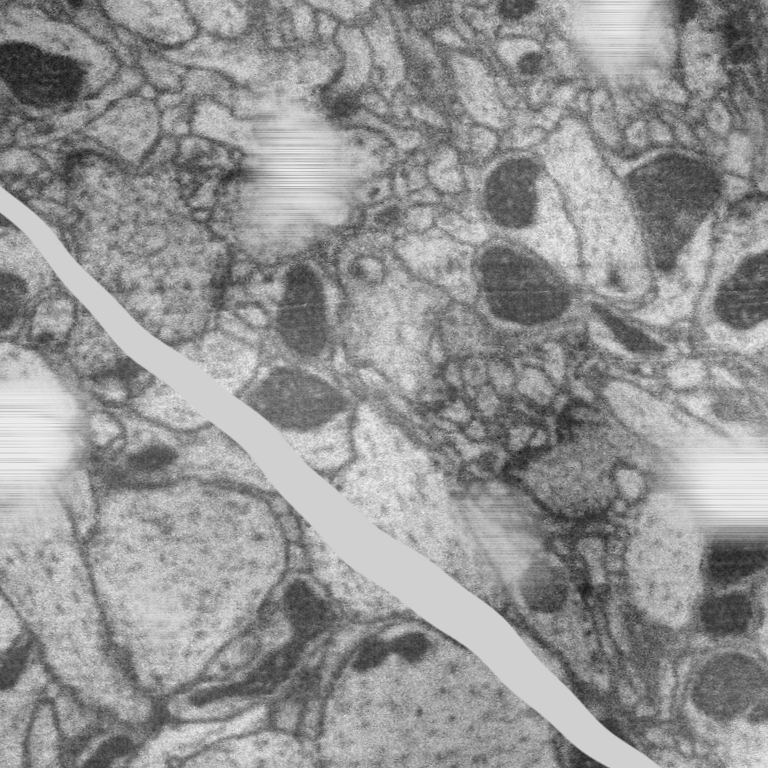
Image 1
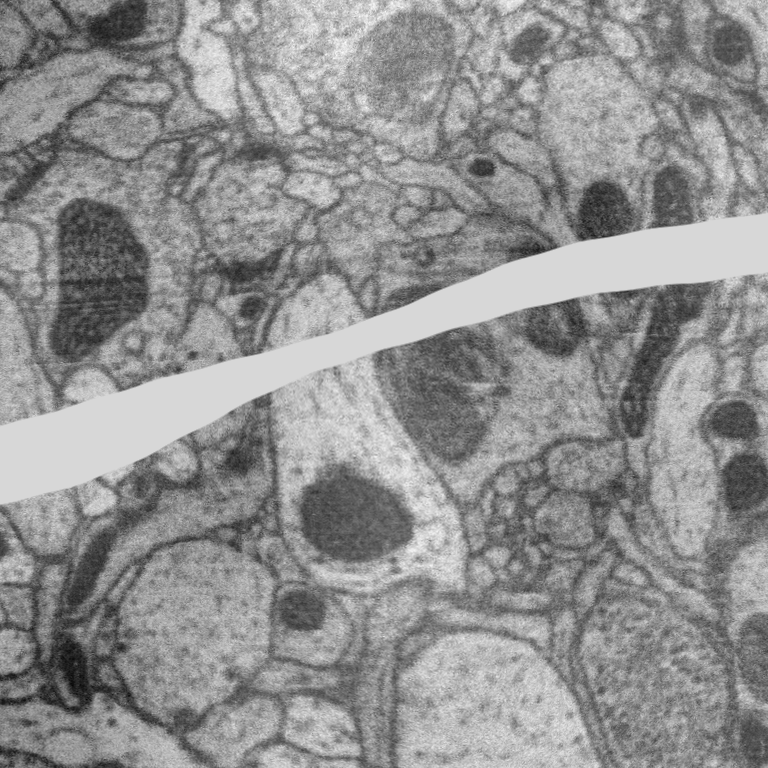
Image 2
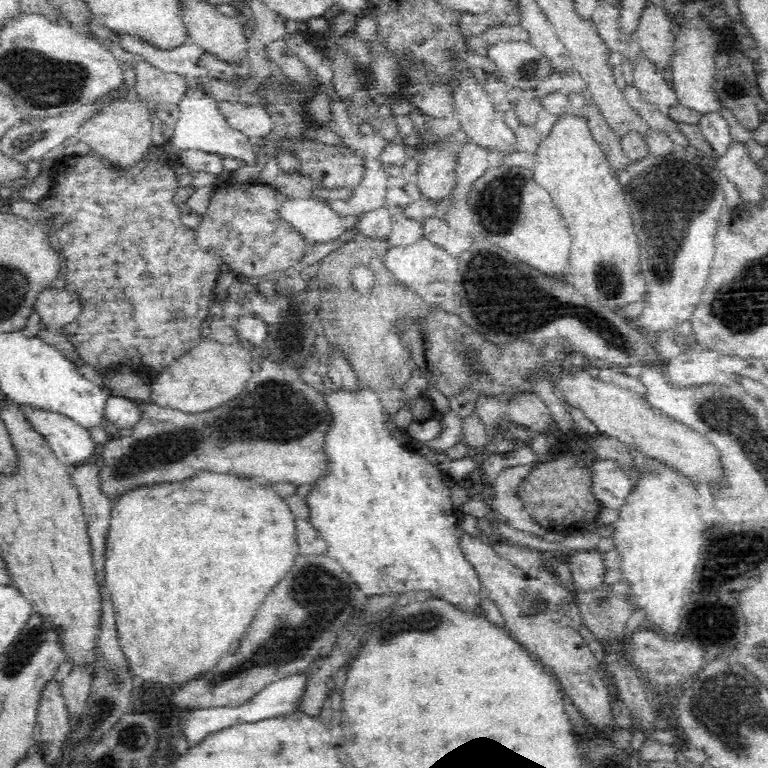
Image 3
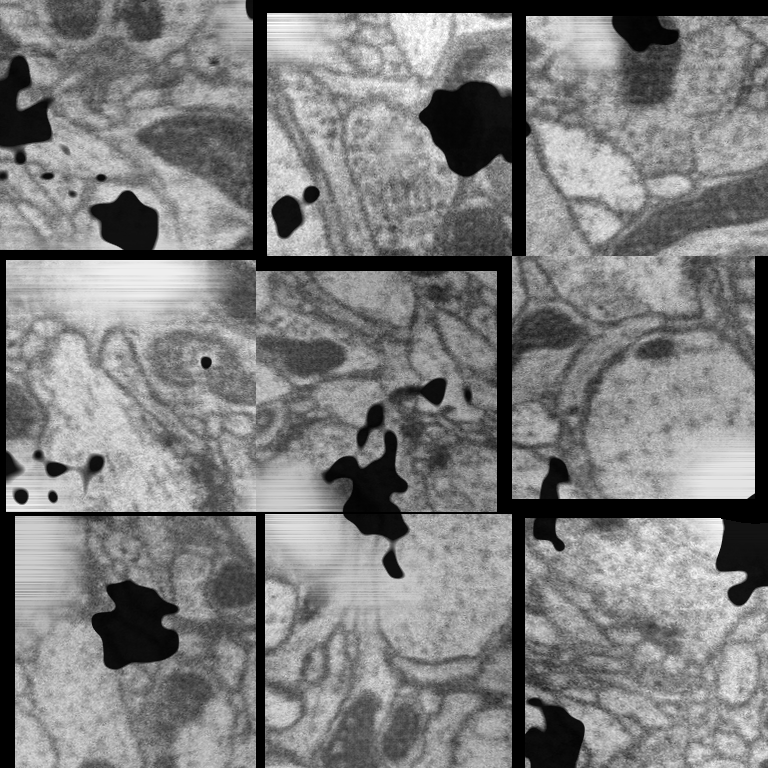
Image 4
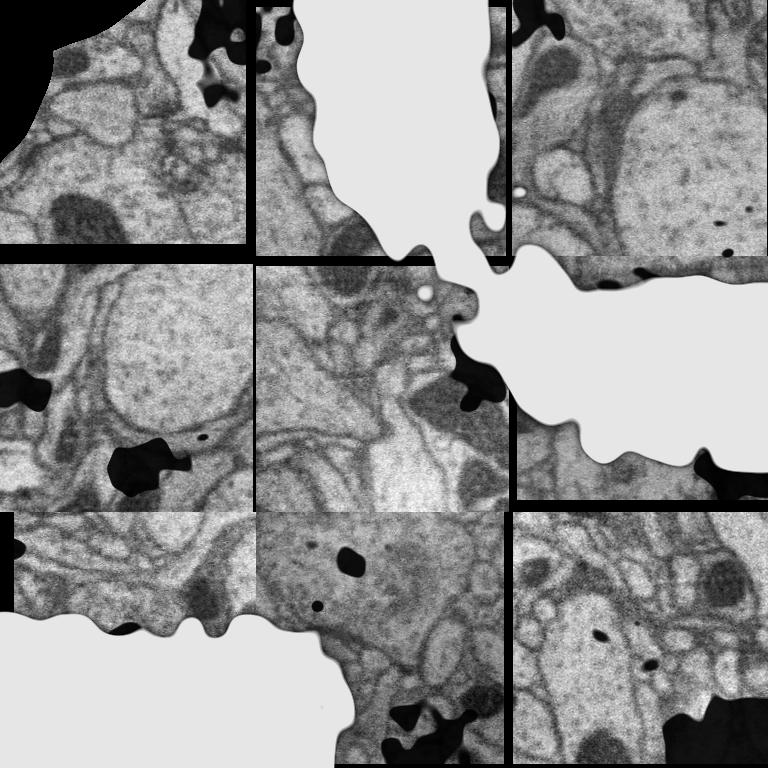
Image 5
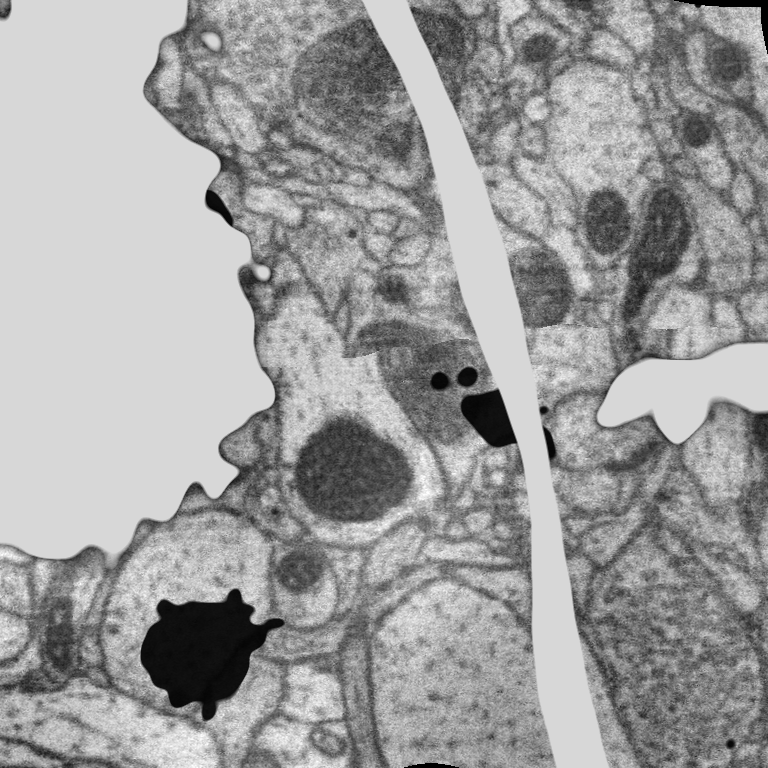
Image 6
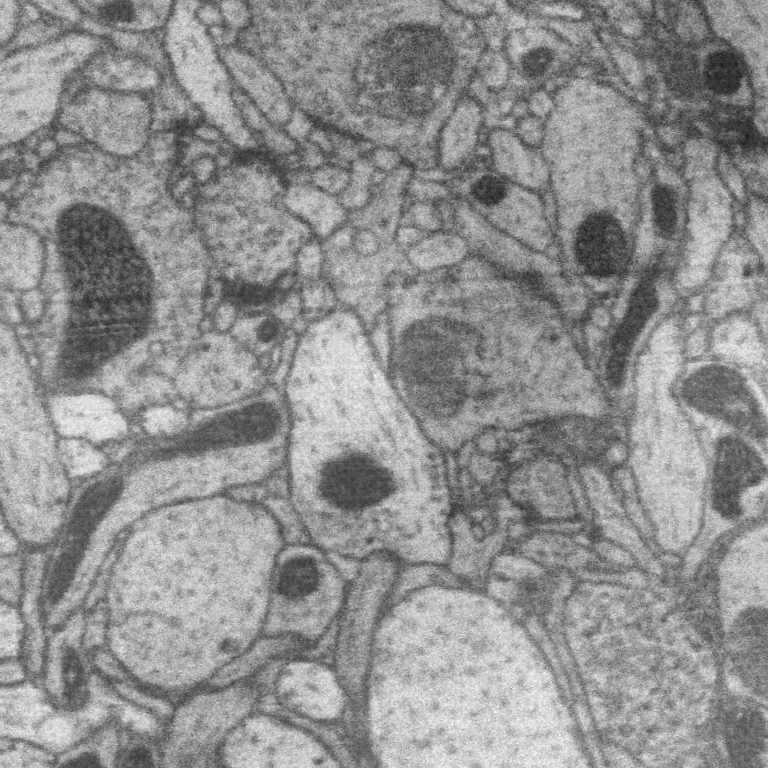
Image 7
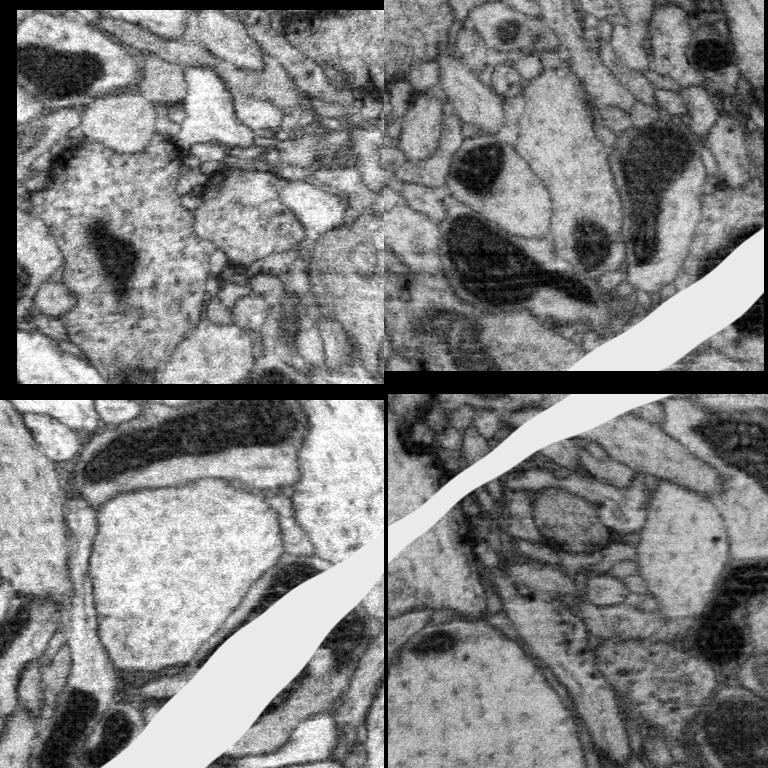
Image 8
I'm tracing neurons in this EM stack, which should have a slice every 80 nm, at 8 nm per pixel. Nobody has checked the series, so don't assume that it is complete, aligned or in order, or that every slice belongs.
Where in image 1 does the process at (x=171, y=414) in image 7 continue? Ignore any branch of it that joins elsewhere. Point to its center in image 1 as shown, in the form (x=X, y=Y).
(x=101, y=428)

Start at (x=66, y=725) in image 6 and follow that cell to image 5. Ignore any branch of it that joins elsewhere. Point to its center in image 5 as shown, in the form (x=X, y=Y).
(x=3, y=467)

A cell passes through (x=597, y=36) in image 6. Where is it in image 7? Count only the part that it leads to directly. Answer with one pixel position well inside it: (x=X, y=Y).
(x=631, y=67)

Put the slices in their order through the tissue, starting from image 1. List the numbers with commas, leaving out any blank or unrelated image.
1, 3, 8, 4, 5, 7, 2, 6

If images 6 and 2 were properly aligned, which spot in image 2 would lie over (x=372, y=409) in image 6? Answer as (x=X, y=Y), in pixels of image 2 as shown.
(x=367, y=431)

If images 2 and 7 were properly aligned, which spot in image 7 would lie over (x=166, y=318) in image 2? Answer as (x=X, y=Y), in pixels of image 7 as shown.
(x=174, y=344)

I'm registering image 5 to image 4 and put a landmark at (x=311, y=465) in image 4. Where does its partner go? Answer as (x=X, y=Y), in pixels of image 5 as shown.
(x=55, y=192)

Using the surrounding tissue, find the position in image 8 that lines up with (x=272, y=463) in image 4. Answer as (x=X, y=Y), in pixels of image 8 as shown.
(x=30, y=197)

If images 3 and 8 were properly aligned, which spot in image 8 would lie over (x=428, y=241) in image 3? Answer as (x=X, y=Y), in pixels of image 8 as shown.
(x=409, y=209)

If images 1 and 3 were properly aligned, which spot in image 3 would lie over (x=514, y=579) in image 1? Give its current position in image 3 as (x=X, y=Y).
(x=499, y=595)

